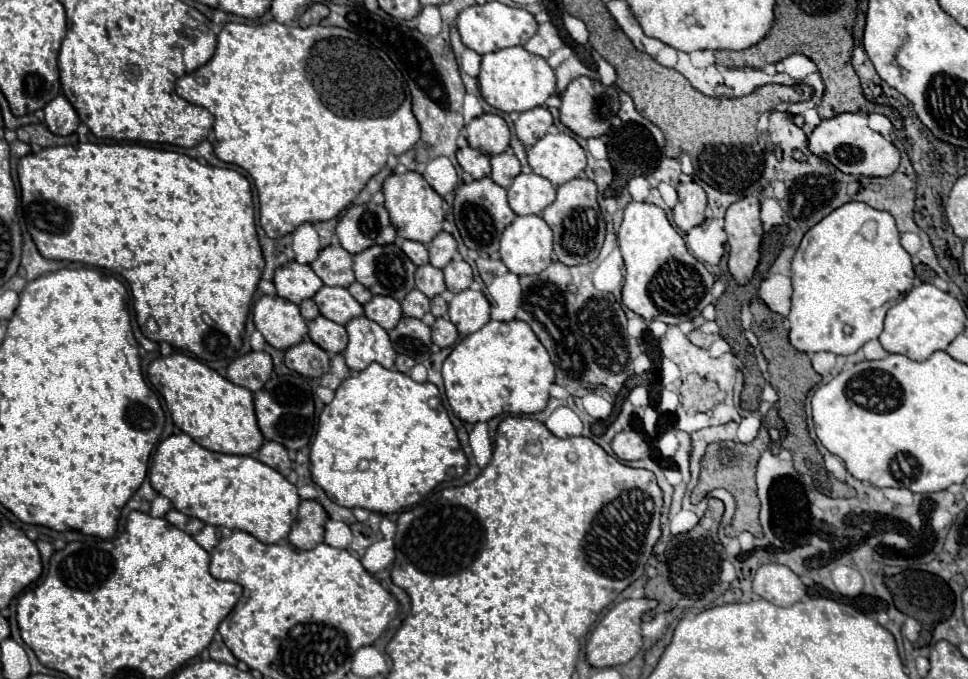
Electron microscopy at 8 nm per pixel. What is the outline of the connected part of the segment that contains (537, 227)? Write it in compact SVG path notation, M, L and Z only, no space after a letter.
M516 216L500 240L506 268L518 276L540 274L552 262L552 230L540 216Z

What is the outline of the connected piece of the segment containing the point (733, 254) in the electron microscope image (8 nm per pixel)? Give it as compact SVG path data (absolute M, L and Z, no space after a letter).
M746 196L734 202L725 214L726 234L730 244L728 270L738 284L748 284L760 260L760 202L756 196Z

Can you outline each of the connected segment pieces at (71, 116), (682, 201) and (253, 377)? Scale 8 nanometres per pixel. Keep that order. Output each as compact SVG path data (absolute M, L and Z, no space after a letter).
M62 94L46 104L44 114L46 114L46 126L50 128L50 132L54 132L58 136L72 134L80 124L80 118L78 118L74 106Z
M688 182L678 184L678 204L674 206L674 222L680 230L688 232L690 228L704 222L704 210L706 210L706 192L700 184Z
M248 352L228 366L228 380L252 392L260 390L272 374L272 358L266 352Z

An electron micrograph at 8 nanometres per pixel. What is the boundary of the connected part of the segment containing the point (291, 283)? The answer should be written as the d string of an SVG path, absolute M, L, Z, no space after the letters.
M286 262L280 266L274 274L274 286L278 290L278 296L300 304L306 298L312 298L324 284L322 280L312 272L308 264L298 262Z

